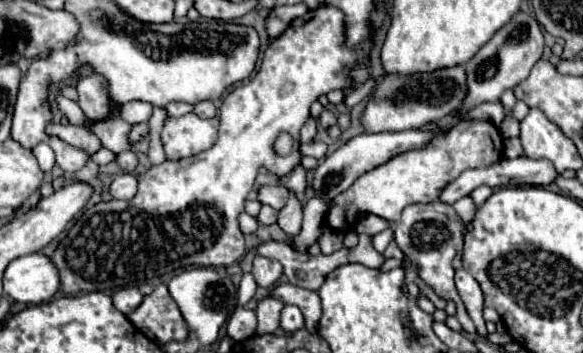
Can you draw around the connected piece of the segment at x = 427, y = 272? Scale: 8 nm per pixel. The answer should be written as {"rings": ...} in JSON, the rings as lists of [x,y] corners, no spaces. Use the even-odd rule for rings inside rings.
{"rings":[[[436,201],[436,203],[428,203],[428,205],[408,205],[402,211],[402,217],[394,227],[394,241],[398,243],[402,253],[406,257],[410,257],[410,261],[418,267],[418,277],[428,287],[432,287],[438,297],[456,303],[456,317],[462,325],[462,329],[466,333],[476,333],[476,327],[474,327],[472,319],[468,317],[468,313],[466,313],[466,309],[464,309],[464,305],[456,293],[456,287],[454,287],[452,259],[462,249],[464,233],[466,233],[466,227],[458,219],[452,205]]]}

